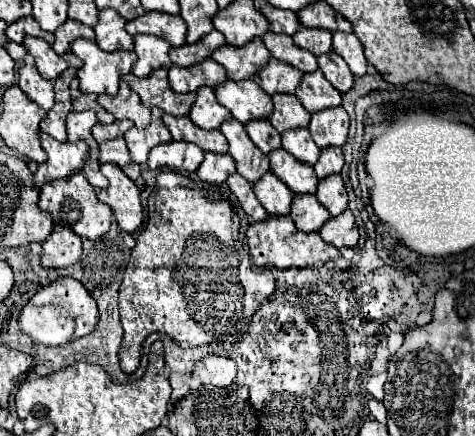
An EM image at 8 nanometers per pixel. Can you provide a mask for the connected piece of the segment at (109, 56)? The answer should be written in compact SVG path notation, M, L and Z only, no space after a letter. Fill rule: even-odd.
M82 37L72 41L70 51L84 61L84 65L78 69L78 81L82 93L96 93L96 95L118 93L120 75L128 73L136 61L136 53L132 51L106 53L98 49L94 41Z

